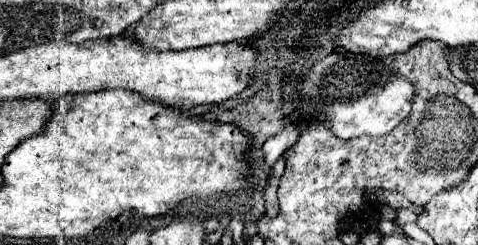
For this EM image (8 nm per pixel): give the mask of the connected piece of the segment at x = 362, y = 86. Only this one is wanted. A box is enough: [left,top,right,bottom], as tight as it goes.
[287,53,413,141]

